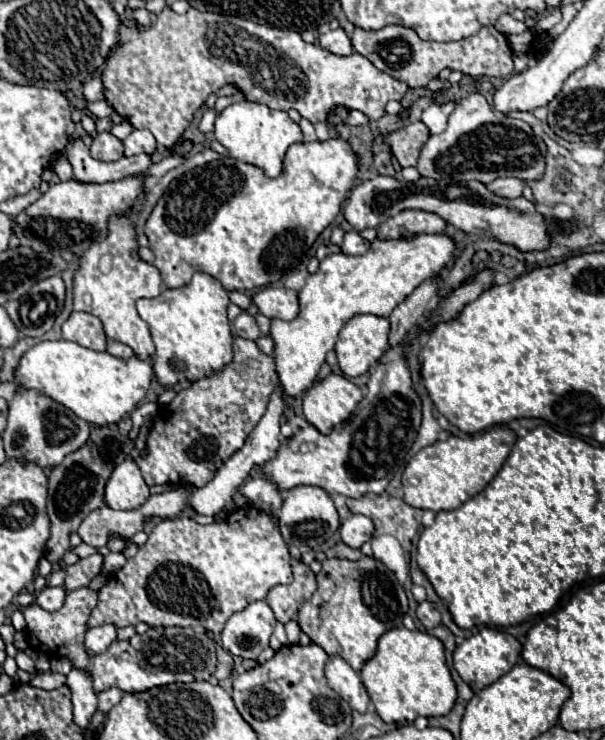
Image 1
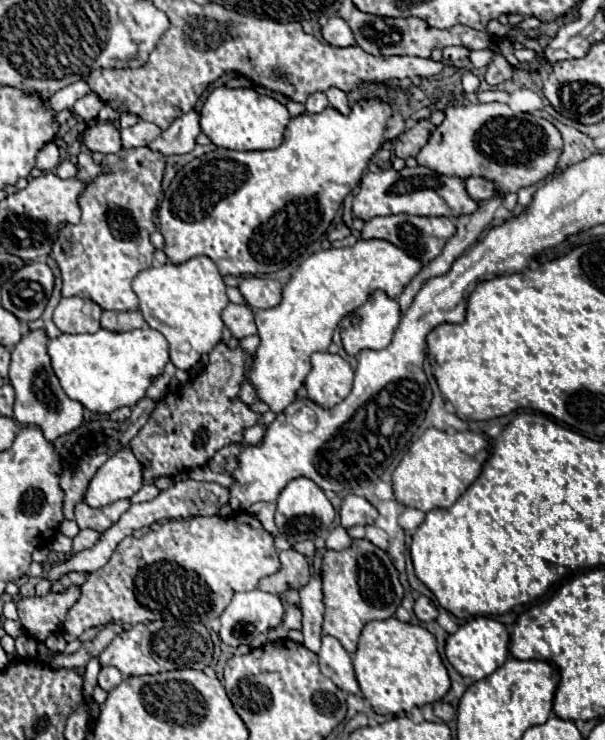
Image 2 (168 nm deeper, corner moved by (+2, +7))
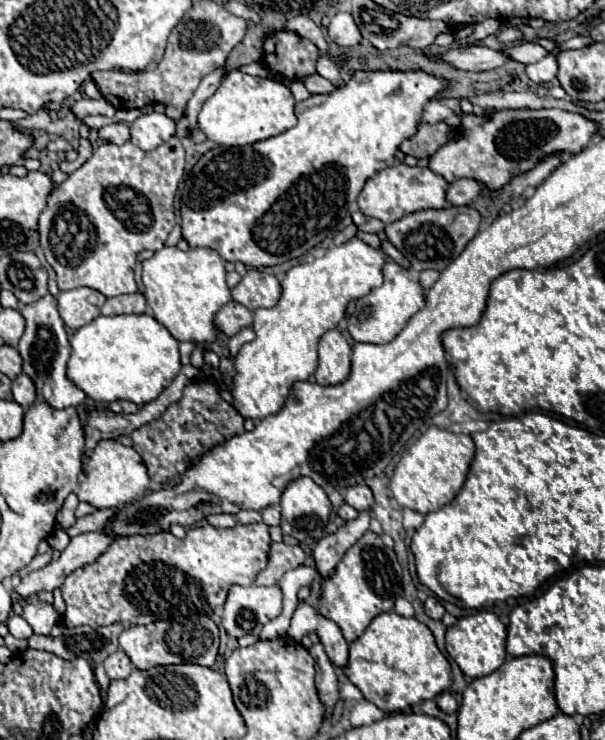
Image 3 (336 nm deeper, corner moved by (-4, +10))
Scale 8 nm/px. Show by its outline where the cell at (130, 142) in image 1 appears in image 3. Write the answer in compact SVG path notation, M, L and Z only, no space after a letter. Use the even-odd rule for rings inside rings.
M144 113L134 123L130 123L132 143L144 151L156 149L160 143L168 141L176 131L176 123L162 113Z

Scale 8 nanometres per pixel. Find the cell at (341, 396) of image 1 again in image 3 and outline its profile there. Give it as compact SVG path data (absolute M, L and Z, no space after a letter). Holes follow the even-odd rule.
M326 331L318 345L318 369L314 379L318 385L340 385L350 375L352 349L342 333Z

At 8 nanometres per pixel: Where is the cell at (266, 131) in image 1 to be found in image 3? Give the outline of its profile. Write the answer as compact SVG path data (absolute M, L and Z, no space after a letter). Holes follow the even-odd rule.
M230 71L218 91L202 105L198 115L198 127L206 137L218 145L252 145L256 141L280 135L296 125L294 97L290 89L272 79L258 79L242 71Z

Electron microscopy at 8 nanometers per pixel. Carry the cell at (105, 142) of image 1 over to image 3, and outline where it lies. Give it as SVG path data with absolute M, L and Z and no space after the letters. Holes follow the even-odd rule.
M126 123L104 125L102 129L98 129L98 135L100 135L102 141L114 143L114 145L124 145L126 141L130 141L130 131L128 131Z

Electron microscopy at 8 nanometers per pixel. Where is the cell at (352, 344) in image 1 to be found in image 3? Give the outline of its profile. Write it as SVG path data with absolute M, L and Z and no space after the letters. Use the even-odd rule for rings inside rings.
M386 263L384 265L384 283L370 291L370 295L358 299L350 307L348 315L348 333L358 343L390 343L410 321L414 313L418 313L424 305L422 287L410 279L408 271L400 265Z

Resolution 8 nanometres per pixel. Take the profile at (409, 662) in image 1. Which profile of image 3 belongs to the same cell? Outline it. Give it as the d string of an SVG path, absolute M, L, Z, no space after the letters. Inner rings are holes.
M380 613L378 617L372 619L368 629L362 633L362 637L358 637L358 641L354 641L350 645L350 661L348 661L348 667L344 669L344 673L362 691L364 699L372 701L384 713L394 713L394 709L404 711L408 707L418 705L418 701L434 699L436 695L446 691L452 681L450 663L436 647L432 631L426 625L422 625L420 621L406 619L398 613Z

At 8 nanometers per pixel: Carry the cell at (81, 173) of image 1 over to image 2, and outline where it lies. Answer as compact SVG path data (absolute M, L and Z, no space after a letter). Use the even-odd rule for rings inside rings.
M186 112L184 116L176 118L170 128L166 128L152 144L152 150L162 152L164 156L172 154L188 154L196 146L196 136L200 134L200 124L198 124L198 112Z

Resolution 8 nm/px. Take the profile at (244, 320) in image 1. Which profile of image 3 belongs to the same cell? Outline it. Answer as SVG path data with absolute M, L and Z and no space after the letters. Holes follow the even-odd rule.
M230 301L230 303L226 303L226 305L218 311L214 323L218 325L218 329L220 329L222 333L226 333L228 337L232 337L232 335L236 335L240 329L252 327L254 317L252 317L252 311L250 311L250 309L246 309L244 305L240 305L240 303L236 303L236 301Z

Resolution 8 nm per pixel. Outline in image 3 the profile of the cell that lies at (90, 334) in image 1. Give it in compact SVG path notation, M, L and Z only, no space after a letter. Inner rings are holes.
M78 287L70 291L62 291L58 295L58 313L66 327L80 329L100 317L100 307L106 297L94 289Z

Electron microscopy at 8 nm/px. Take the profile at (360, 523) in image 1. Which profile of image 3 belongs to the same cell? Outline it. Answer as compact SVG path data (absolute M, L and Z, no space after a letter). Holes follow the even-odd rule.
M355 485L348 489L346 493L346 503L350 507L354 507L356 511L370 511L374 507L374 497L372 497L372 491L367 485Z

